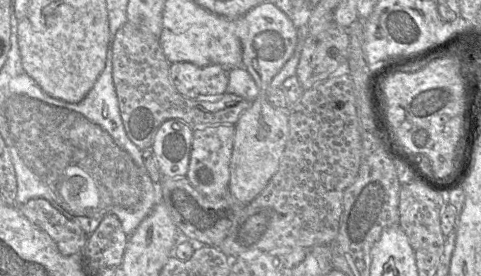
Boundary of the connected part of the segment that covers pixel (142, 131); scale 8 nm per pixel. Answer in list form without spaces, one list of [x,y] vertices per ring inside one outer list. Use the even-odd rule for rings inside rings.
[[[126,22],[119,28],[112,44],[112,78],[125,132],[141,150],[151,149],[159,126],[169,119],[180,119],[191,128],[232,124],[251,102],[241,96],[223,93],[218,99],[189,99],[182,96],[169,77],[171,63],[166,59],[159,39],[147,29]]]

